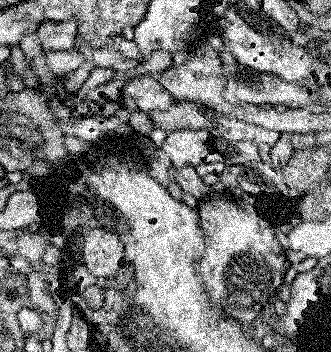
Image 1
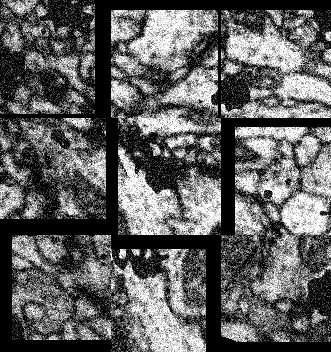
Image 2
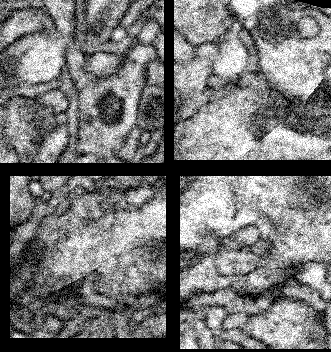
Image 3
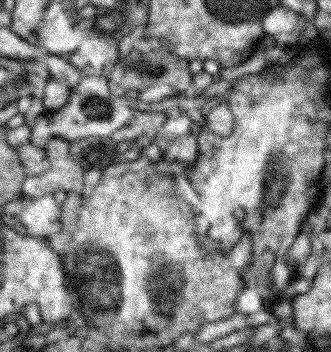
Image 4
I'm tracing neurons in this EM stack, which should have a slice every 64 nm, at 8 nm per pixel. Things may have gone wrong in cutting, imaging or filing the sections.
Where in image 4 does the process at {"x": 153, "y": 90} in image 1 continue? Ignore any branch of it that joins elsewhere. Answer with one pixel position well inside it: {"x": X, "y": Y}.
{"x": 171, "y": 129}

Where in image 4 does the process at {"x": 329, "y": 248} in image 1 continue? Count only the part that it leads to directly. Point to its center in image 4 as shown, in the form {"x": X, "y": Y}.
{"x": 42, "y": 219}

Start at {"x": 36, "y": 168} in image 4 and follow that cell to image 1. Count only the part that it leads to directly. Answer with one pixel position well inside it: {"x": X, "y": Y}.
{"x": 282, "y": 153}

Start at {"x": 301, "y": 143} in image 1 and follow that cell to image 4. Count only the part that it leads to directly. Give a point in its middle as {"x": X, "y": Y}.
{"x": 16, "y": 137}

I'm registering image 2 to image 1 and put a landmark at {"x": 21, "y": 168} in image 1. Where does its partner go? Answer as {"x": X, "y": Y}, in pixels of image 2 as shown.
{"x": 15, "y": 148}

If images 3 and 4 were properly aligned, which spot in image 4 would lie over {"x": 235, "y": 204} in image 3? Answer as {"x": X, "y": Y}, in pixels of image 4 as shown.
{"x": 190, "y": 212}

